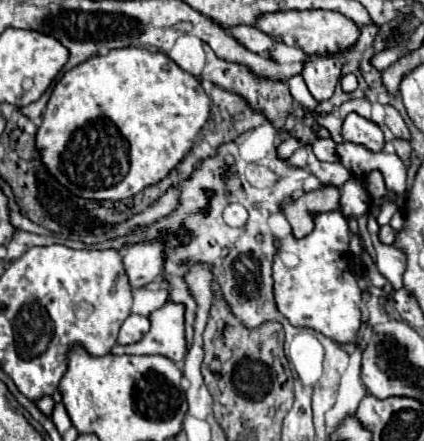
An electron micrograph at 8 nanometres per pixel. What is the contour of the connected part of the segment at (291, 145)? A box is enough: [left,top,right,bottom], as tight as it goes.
[279,134,309,158]

